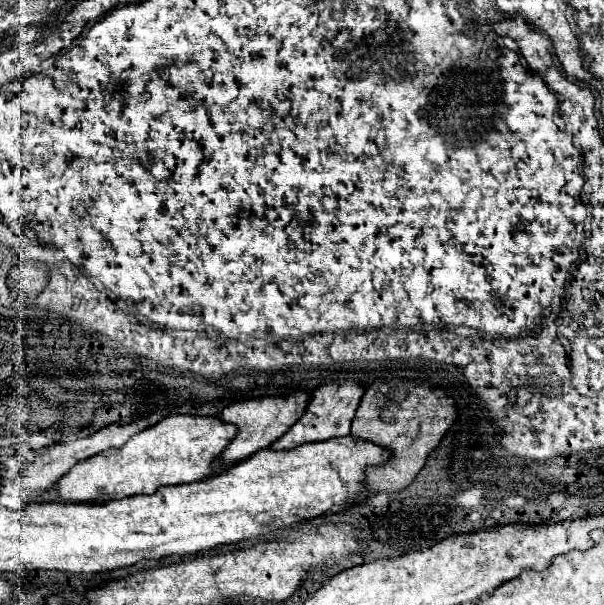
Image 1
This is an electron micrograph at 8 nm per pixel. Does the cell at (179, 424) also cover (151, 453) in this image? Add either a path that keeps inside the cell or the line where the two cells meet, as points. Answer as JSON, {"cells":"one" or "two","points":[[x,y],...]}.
{"cells":"one","points":[[166,453]]}

